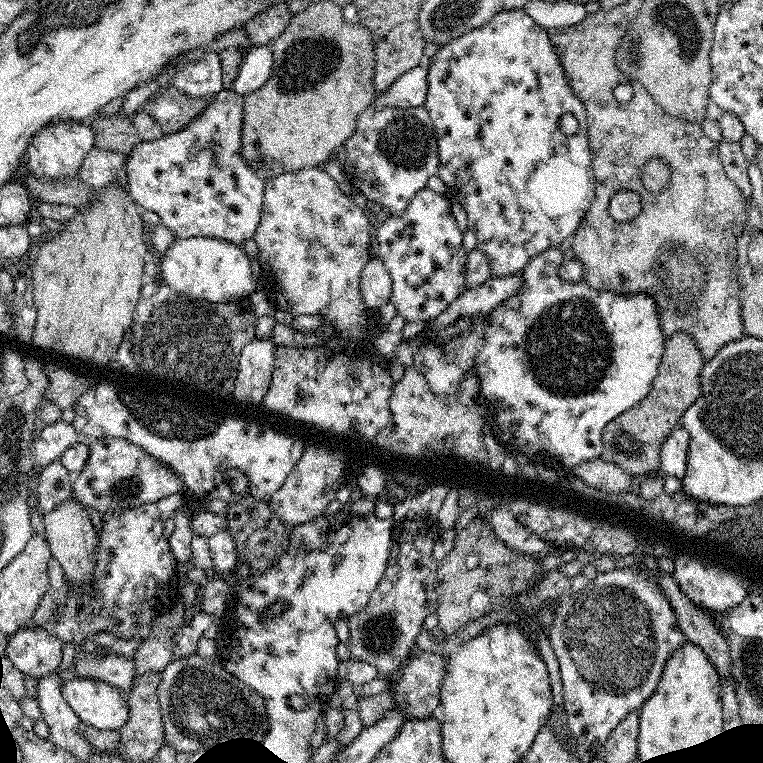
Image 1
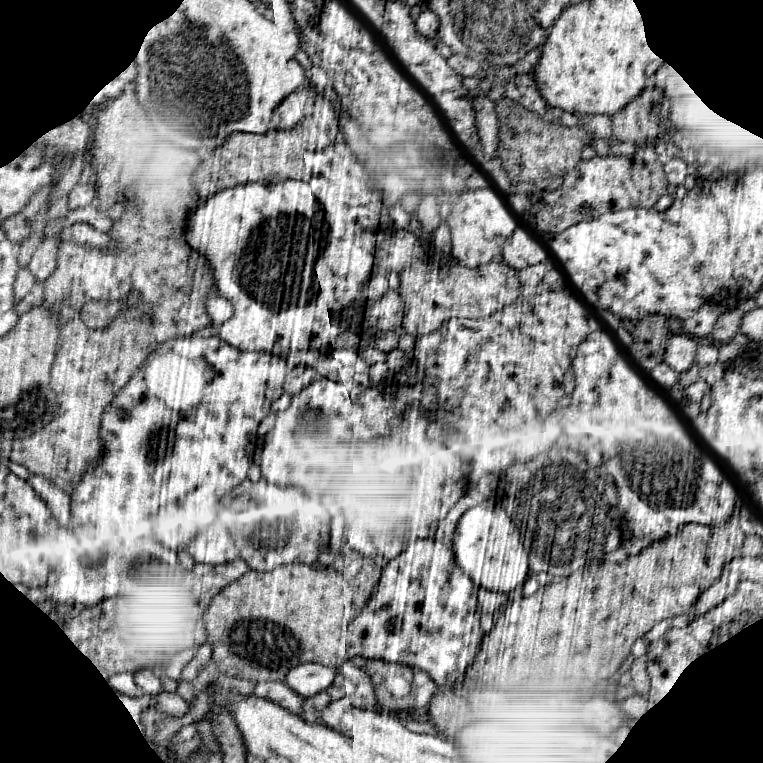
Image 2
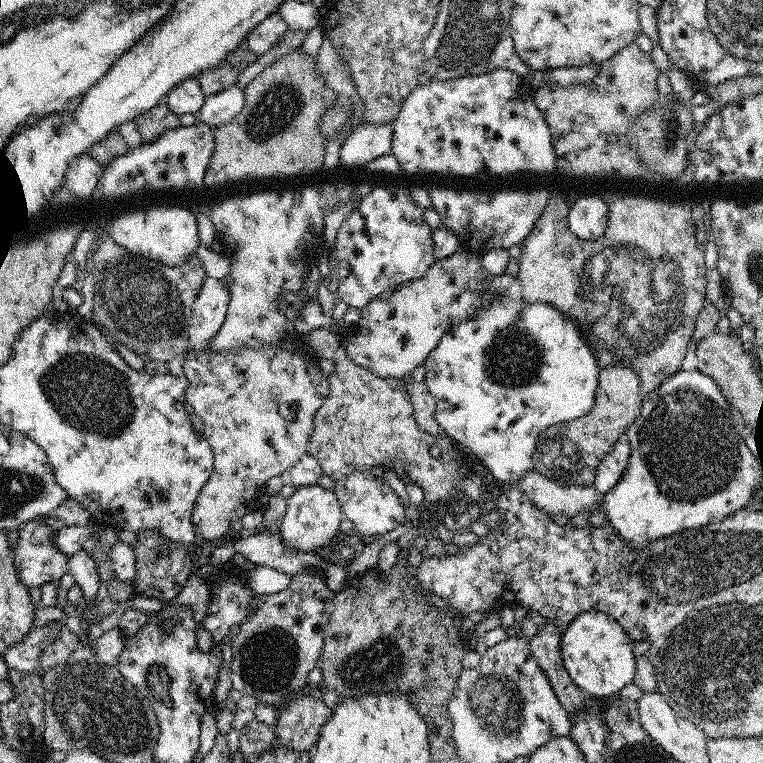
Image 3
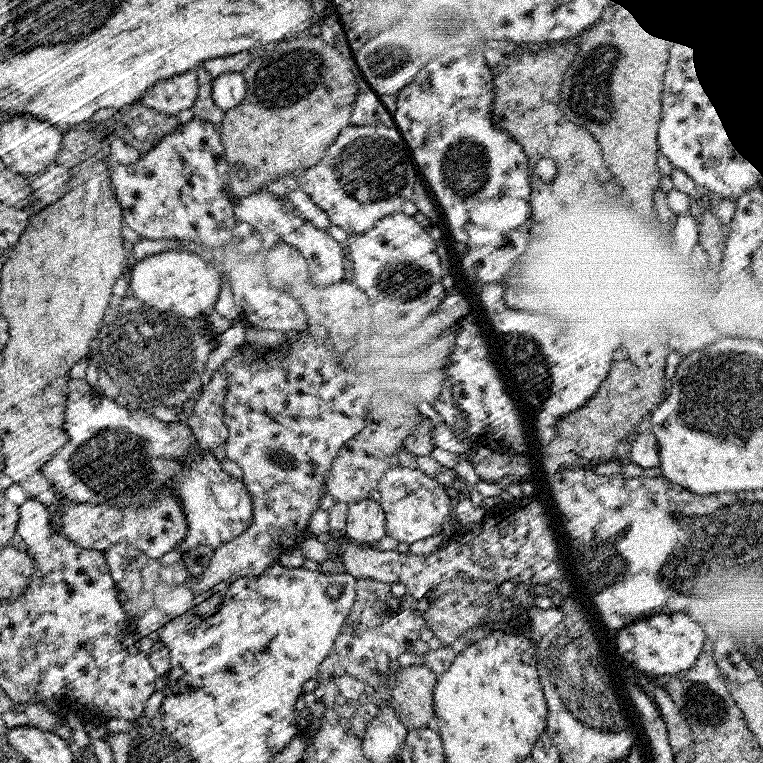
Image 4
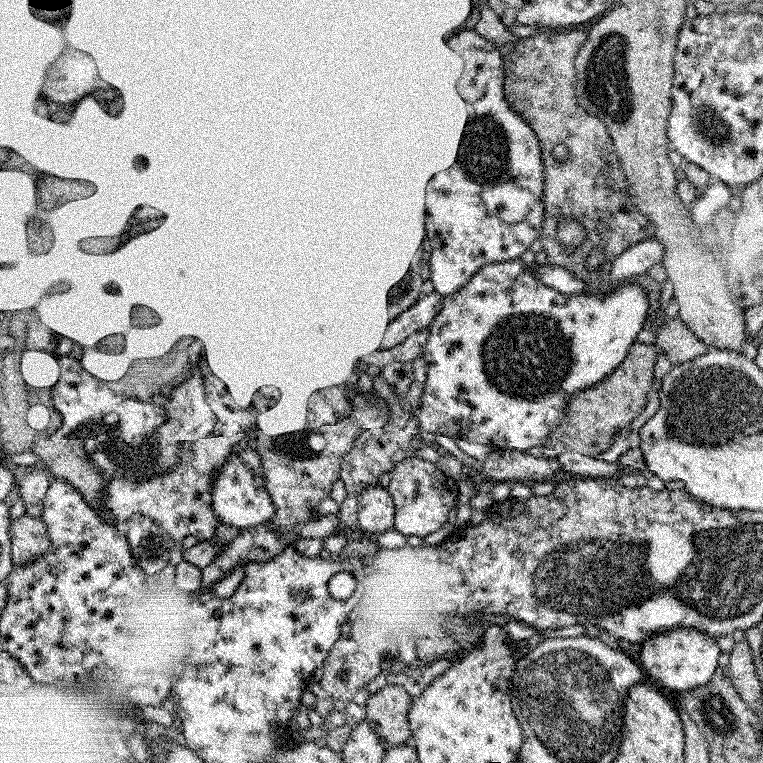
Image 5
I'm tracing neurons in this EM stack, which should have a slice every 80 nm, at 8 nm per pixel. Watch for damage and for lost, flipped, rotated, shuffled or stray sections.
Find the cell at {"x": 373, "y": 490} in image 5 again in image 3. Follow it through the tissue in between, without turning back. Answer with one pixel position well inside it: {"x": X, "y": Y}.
{"x": 313, "y": 519}

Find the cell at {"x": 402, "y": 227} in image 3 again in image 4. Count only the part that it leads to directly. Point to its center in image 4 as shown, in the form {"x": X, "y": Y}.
{"x": 395, "y": 262}

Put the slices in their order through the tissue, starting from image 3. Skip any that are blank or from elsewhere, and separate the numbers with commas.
3, 1, 2, 4, 5

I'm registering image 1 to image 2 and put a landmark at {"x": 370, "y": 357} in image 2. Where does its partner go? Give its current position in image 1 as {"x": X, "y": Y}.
{"x": 415, "y": 327}

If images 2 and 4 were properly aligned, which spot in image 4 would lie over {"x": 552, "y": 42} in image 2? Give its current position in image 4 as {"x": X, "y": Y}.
{"x": 529, "y": 685}

